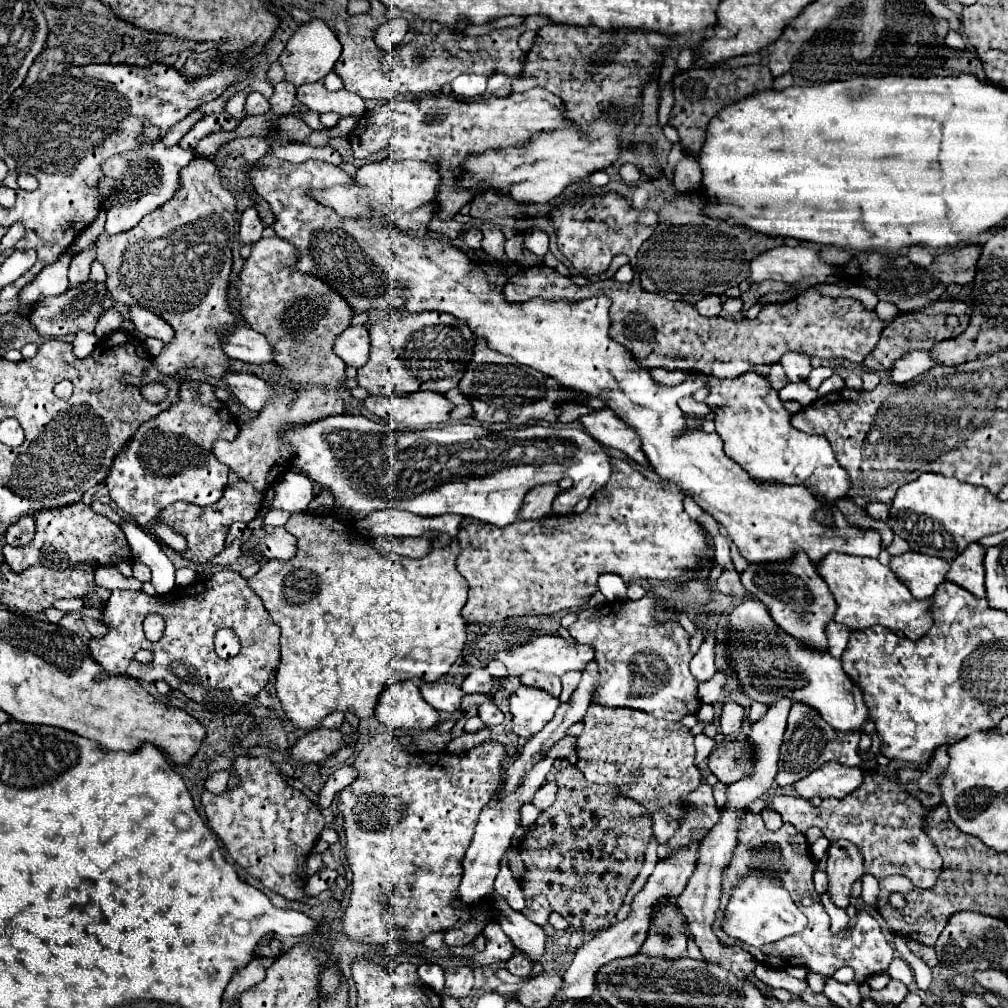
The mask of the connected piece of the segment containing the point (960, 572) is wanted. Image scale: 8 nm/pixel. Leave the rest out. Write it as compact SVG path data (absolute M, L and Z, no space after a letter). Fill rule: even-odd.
M972 542L958 558L952 562L950 572L946 574L946 580L952 580L960 586L964 586L968 592L976 594L978 598L986 594L984 588L984 546L978 542Z

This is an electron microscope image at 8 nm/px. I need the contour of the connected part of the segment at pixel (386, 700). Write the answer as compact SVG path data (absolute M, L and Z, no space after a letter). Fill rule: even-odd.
M412 680L384 686L374 716L390 730L430 730L438 724L440 712L428 706Z

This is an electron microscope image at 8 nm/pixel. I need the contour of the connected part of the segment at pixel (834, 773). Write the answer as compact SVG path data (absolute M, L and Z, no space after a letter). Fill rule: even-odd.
M826 762L820 770L796 782L794 788L802 798L846 798L858 790L862 782L864 772L860 768L850 768L840 762Z

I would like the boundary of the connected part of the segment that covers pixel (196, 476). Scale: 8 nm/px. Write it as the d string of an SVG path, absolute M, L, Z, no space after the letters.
M184 380L180 386L180 400L144 422L130 438L130 444L114 458L106 478L108 494L120 510L134 518L158 542L182 552L186 550L186 538L158 522L158 516L166 506L178 500L208 506L222 498L230 468L218 462L212 454L212 446L216 440L234 440L236 434L238 422L232 418L228 404L214 396L214 388L208 382Z

